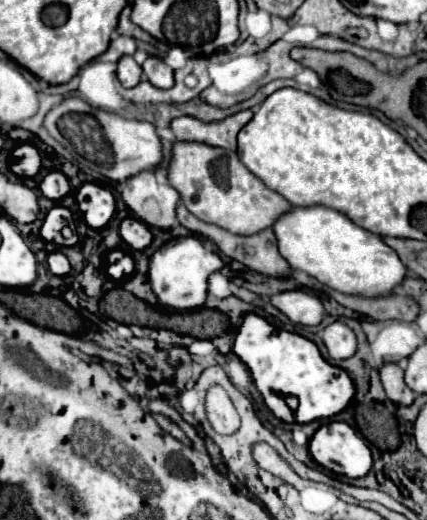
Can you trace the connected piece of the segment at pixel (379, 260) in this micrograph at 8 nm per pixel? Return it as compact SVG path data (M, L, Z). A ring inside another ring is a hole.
M293 207L277 219L273 231L279 241L279 253L297 271L305 271L323 285L345 295L387 297L405 281L405 265L399 255L379 237L355 225L343 213L329 207Z

